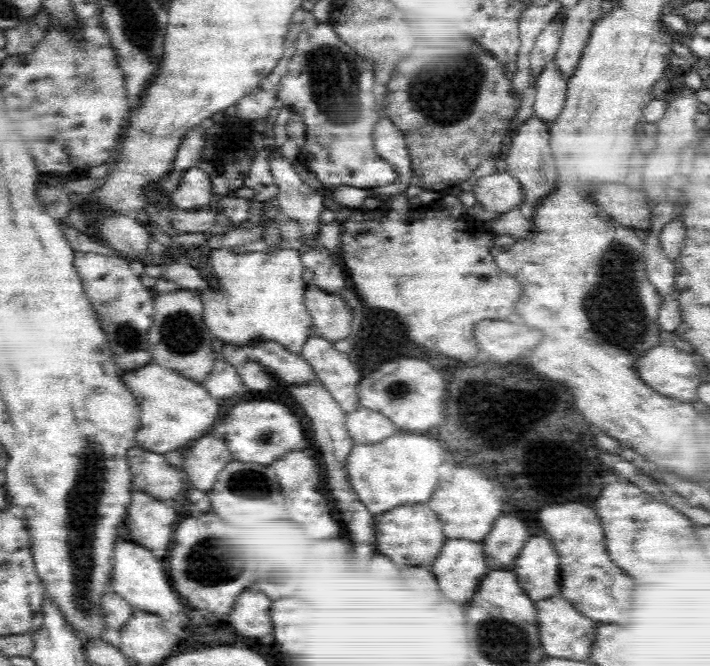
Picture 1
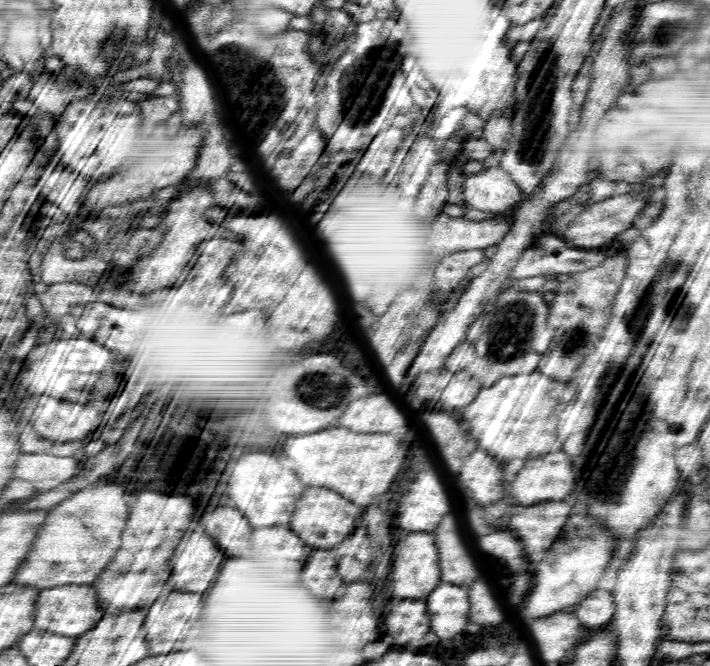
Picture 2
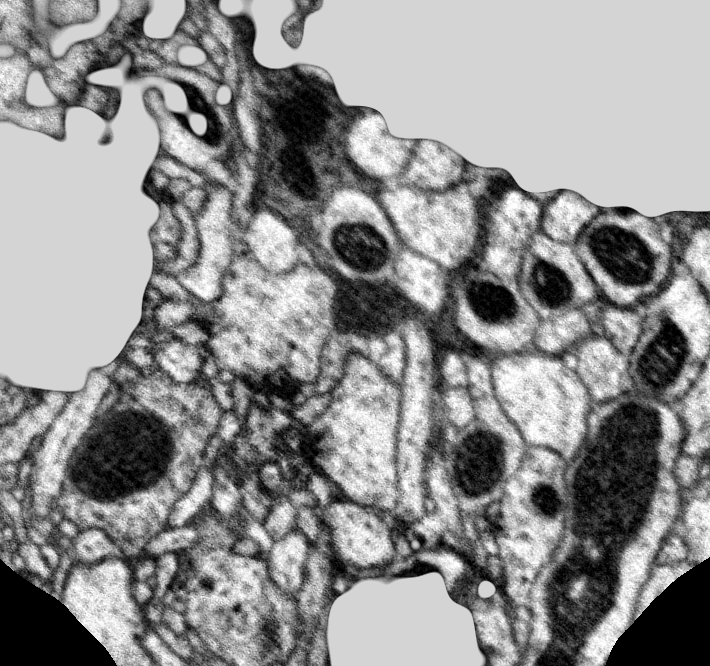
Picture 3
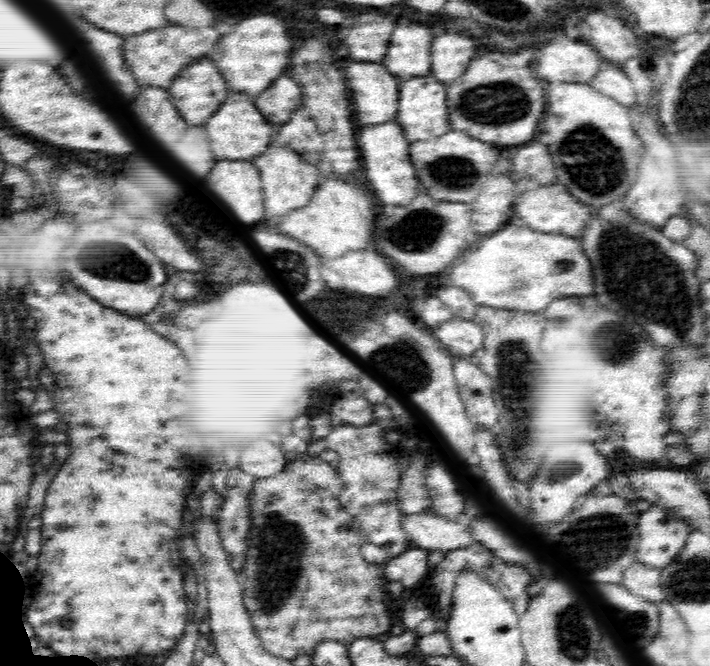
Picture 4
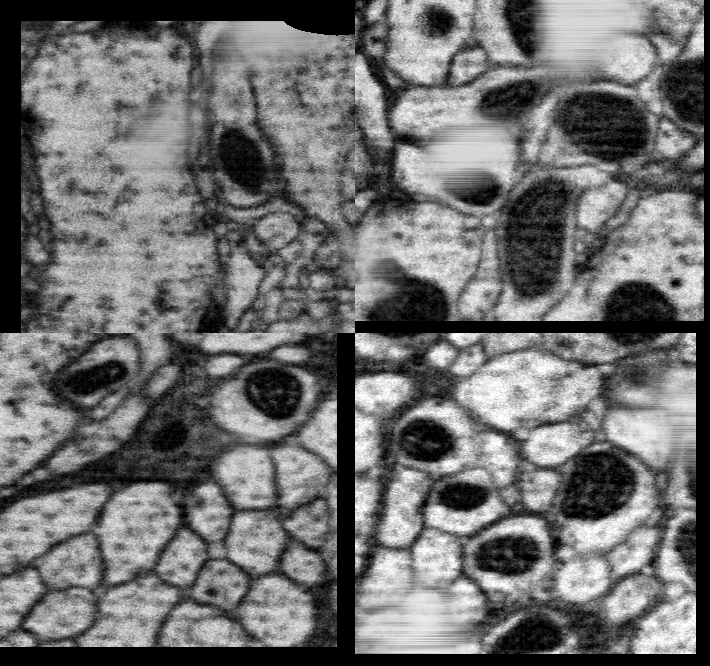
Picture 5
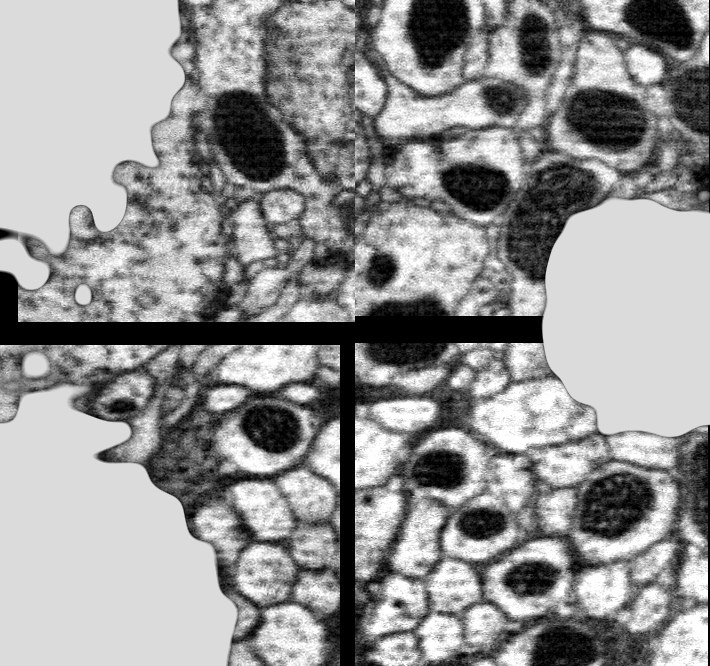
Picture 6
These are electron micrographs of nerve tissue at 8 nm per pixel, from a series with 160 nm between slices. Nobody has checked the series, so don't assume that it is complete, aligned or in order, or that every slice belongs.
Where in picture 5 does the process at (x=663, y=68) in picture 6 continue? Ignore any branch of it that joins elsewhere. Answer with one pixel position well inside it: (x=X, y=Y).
(x=628, y=58)

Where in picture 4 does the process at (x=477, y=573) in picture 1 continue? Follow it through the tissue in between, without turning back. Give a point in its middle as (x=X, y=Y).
(x=236, y=131)

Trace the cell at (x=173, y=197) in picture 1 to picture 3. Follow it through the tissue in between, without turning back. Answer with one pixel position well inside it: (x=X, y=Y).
(x=359, y=536)

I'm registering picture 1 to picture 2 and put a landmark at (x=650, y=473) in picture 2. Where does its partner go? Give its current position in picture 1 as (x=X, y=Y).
(x=46, y=466)

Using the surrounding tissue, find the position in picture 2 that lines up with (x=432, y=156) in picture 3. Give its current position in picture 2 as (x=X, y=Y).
(x=319, y=507)

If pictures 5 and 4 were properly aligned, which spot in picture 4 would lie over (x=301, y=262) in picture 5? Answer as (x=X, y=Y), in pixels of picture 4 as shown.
(x=294, y=419)

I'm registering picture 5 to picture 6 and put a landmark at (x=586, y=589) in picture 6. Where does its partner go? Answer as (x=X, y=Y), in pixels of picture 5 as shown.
(x=574, y=567)

